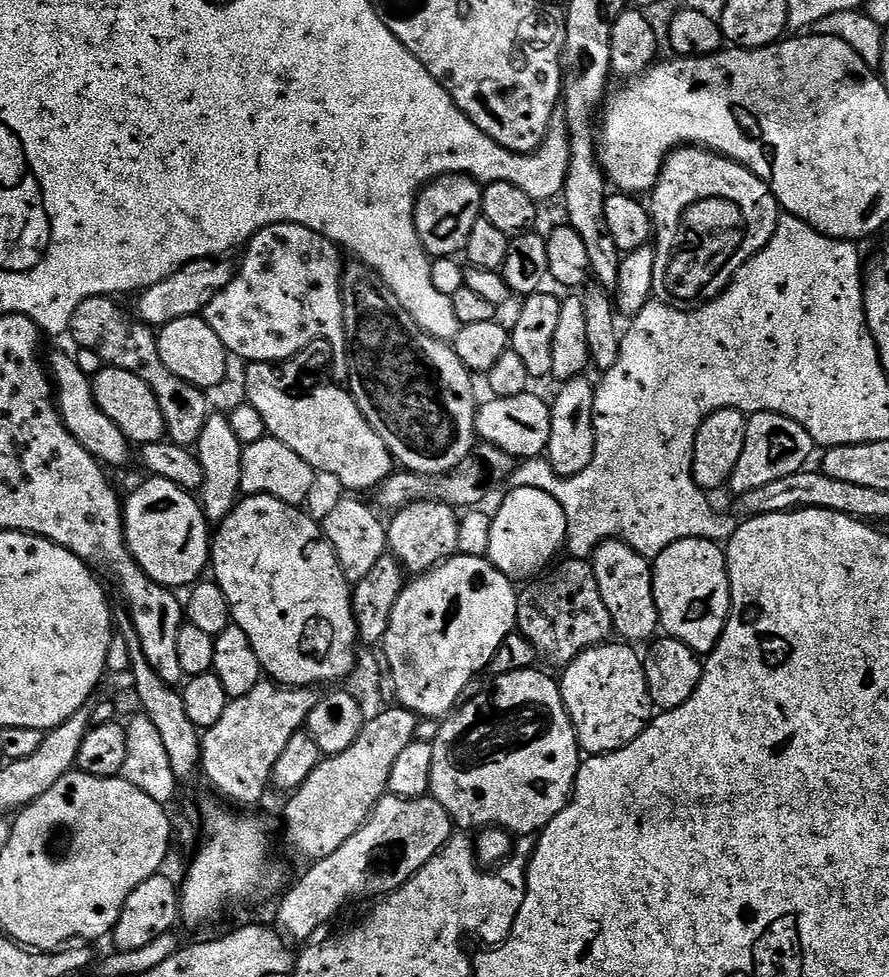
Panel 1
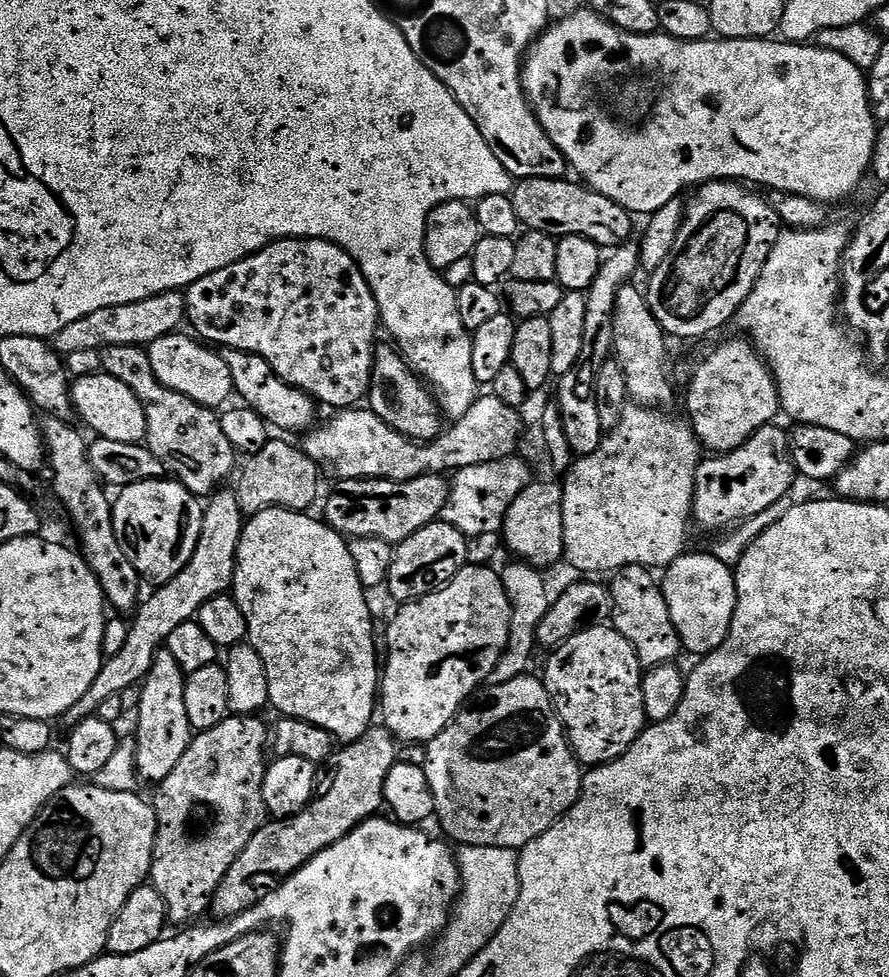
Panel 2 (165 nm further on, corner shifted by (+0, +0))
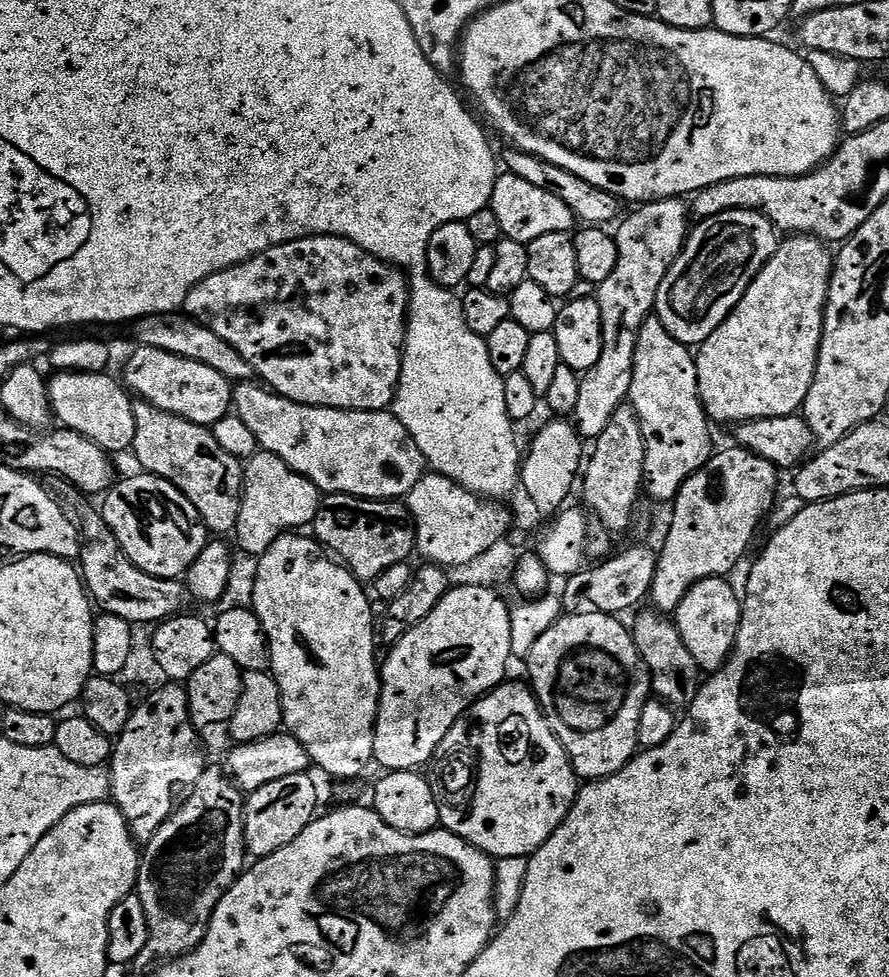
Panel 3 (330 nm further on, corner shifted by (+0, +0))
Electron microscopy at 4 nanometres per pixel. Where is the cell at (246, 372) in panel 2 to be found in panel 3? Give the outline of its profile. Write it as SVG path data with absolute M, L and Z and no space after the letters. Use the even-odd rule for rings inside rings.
M179 311L167 312L166 314L150 314L146 318L135 321L136 344L153 348L154 350L166 350L170 354L178 354L182 358L190 358L190 362L202 362L202 366L211 366L218 370L228 380L233 382L251 381L254 373L252 367L230 346L230 342L222 342L214 330L199 324L187 314L181 314Z

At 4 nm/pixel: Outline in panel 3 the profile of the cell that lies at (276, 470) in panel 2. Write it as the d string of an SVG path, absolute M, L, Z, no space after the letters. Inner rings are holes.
M257 451L247 461L244 486L240 498L240 513L234 539L235 547L251 558L258 558L279 536L295 533L313 523L320 509L322 493L306 477L300 476L274 453Z

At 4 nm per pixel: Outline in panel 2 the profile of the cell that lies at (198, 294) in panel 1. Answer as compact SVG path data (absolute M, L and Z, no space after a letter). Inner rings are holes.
M183 291L158 294L142 302L126 302L126 306L106 306L70 322L70 326L58 330L54 337L54 347L61 357L67 358L78 350L100 352L106 348L144 348L166 338L166 334L177 331L186 320L186 296Z

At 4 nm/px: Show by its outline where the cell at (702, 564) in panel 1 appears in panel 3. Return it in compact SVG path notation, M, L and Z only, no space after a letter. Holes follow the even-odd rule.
M715 576L690 585L674 613L674 623L678 634L682 634L682 642L686 642L686 650L690 650L696 665L708 674L717 672L728 660L740 625L742 600L728 582L725 577Z

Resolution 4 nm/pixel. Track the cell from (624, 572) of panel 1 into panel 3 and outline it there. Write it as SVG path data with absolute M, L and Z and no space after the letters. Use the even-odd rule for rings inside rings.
M647 611L639 613L641 616L630 624L630 631L634 646L638 646L638 654L642 654L642 662L652 675L652 692L673 709L687 709L702 683L702 669L694 662L690 650L686 650L686 642L682 642L682 634L678 634L675 623L667 615Z

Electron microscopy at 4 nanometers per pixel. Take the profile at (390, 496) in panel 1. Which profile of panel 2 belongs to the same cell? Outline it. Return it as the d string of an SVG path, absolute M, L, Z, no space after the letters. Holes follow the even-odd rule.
M426 475L409 481L341 480L324 504L323 519L345 538L378 538L393 546L444 515L449 481L443 475Z

